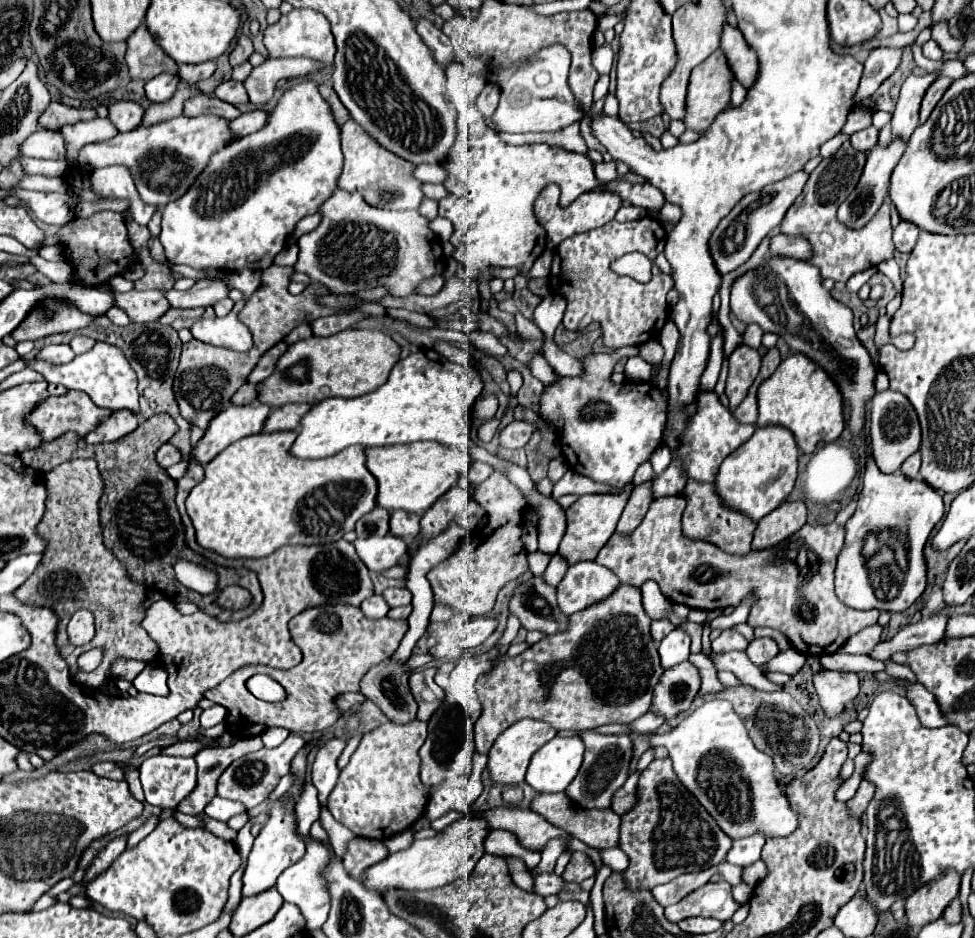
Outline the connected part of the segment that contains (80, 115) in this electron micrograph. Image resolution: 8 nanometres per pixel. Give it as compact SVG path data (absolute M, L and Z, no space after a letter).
M51 102L47 110L41 114L39 124L41 128L63 128L67 124L75 124L81 120L93 120L97 112L93 108L71 108L59 102Z

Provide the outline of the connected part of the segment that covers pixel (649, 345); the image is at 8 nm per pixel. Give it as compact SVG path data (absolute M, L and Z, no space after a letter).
M649 340L641 346L637 346L637 350L639 350L639 356L643 360L647 360L649 364L659 364L663 360L663 346L657 340Z

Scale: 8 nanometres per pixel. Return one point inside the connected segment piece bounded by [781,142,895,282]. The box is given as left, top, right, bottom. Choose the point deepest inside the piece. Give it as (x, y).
(838, 252)

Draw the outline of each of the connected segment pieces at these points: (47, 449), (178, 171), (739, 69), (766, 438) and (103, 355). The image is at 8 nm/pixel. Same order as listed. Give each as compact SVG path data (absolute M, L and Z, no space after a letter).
M155 414L149 420L143 420L137 430L131 434L109 442L107 450L103 444L87 444L83 438L79 438L73 432L67 432L51 442L41 444L37 450L27 450L21 454L21 460L25 466L33 466L37 472L49 472L51 468L75 460L75 458L93 458L99 464L101 480L105 480L105 492L101 496L101 528L103 528L103 540L105 546L121 558L121 564L127 568L129 578L133 582L145 584L145 586L155 586L159 580L159 592L165 592L167 598L183 598L187 602L193 602L199 606L199 610L209 612L209 616L215 616L221 622L239 622L253 614L257 608L263 604L263 592L259 588L259 582L253 572L241 568L241 570L227 570L227 568L217 568L219 584L217 592L223 590L225 586L237 584L247 588L253 594L253 604L247 610L241 612L227 612L215 606L217 592L213 594L197 594L193 590L187 590L177 578L173 566L183 558L197 562L197 556L183 546L183 524L181 516L175 506L175 480L167 476L167 472L157 466L155 462L155 452L161 444L165 444L173 434L177 432L177 424L171 420L169 414Z
M201 114L201 116L177 116L163 120L153 126L137 126L129 132L121 132L111 140L85 144L79 152L79 164L85 170L97 170L103 166L123 164L129 168L139 196L145 204L167 206L169 202L181 198L187 188L193 186L193 180L209 166L209 160L215 152L229 146L235 140L235 134L229 122L221 116Z
M723 24L723 28L721 28L721 50L727 58L727 64L733 72L733 76L745 88L749 88L757 76L757 56L745 44L743 34L737 28L733 28L731 24Z
M765 426L765 428L757 428L755 434L741 444L741 448L737 448L737 452L733 452L733 456L727 456L717 472L715 484L717 484L717 492L721 492L721 500L725 500L725 504L729 504L729 508L737 508L737 512L745 512L745 516L749 516L753 522L759 522L763 516L767 516L769 512L773 512L793 490L795 478L797 478L797 444L795 438L789 430L781 428L781 426Z
M97 342L91 352L75 356L69 364L53 366L53 364L47 364L47 362L41 362L41 360L31 360L29 366L33 370L41 372L47 382L55 382L55 384L63 384L65 388L87 392L97 406L111 408L111 410L129 410L135 416L139 416L137 414L137 408L139 408L137 376L135 376L133 368L129 366L127 358L123 356L123 352L117 346L111 346L107 342Z

